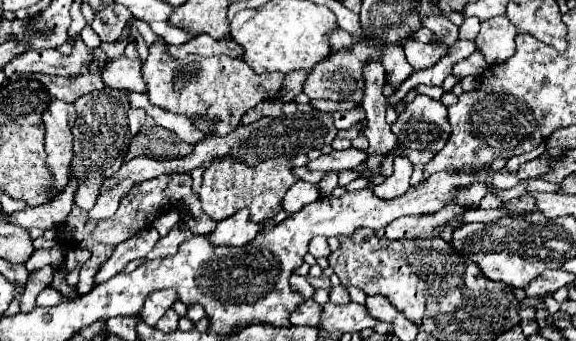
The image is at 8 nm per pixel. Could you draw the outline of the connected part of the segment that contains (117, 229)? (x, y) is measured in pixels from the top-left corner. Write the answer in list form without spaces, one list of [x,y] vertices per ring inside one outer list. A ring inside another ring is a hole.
[[[163,174],[159,178],[135,184],[135,188],[129,190],[129,194],[125,194],[121,198],[119,210],[113,218],[109,220],[99,220],[93,222],[87,218],[87,212],[73,206],[67,222],[65,222],[65,230],[71,230],[73,236],[73,244],[87,248],[93,255],[85,264],[79,274],[79,281],[76,290],[79,295],[89,293],[95,286],[94,276],[99,272],[99,268],[103,266],[105,260],[109,260],[109,256],[113,254],[115,246],[125,242],[127,238],[135,236],[135,232],[139,232],[141,228],[147,228],[149,224],[153,224],[153,220],[157,220],[165,210],[175,210],[181,214],[181,220],[185,222],[185,226],[193,232],[193,236],[207,236],[215,230],[215,222],[201,210],[201,202],[197,198],[197,194],[191,190],[191,176],[189,174]]]

